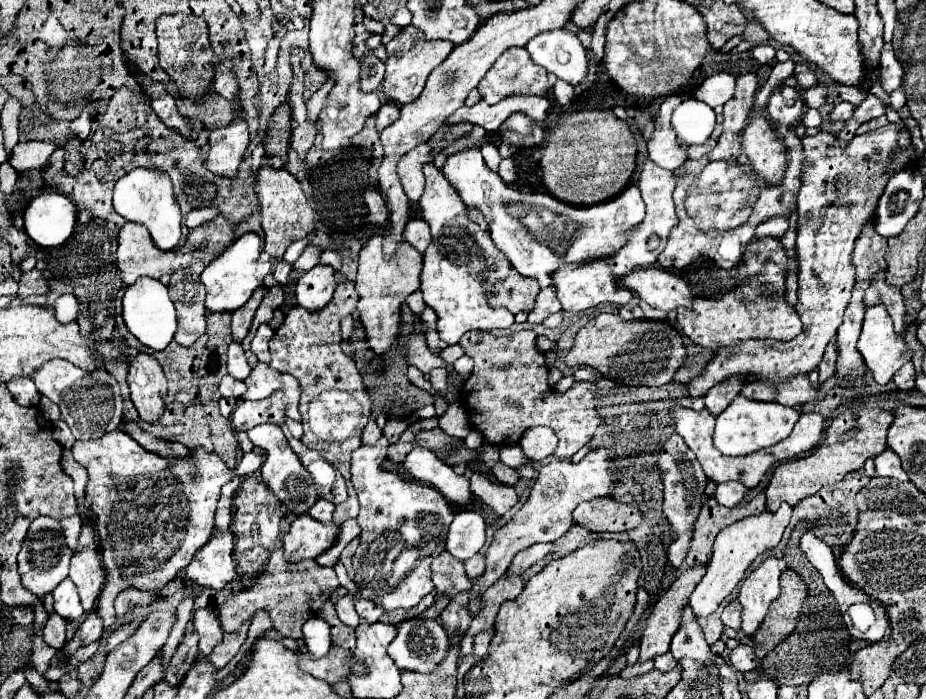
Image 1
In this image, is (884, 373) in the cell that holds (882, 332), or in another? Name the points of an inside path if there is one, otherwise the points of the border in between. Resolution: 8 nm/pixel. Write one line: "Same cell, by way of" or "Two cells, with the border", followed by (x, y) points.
Same cell, by way of (885, 353)

